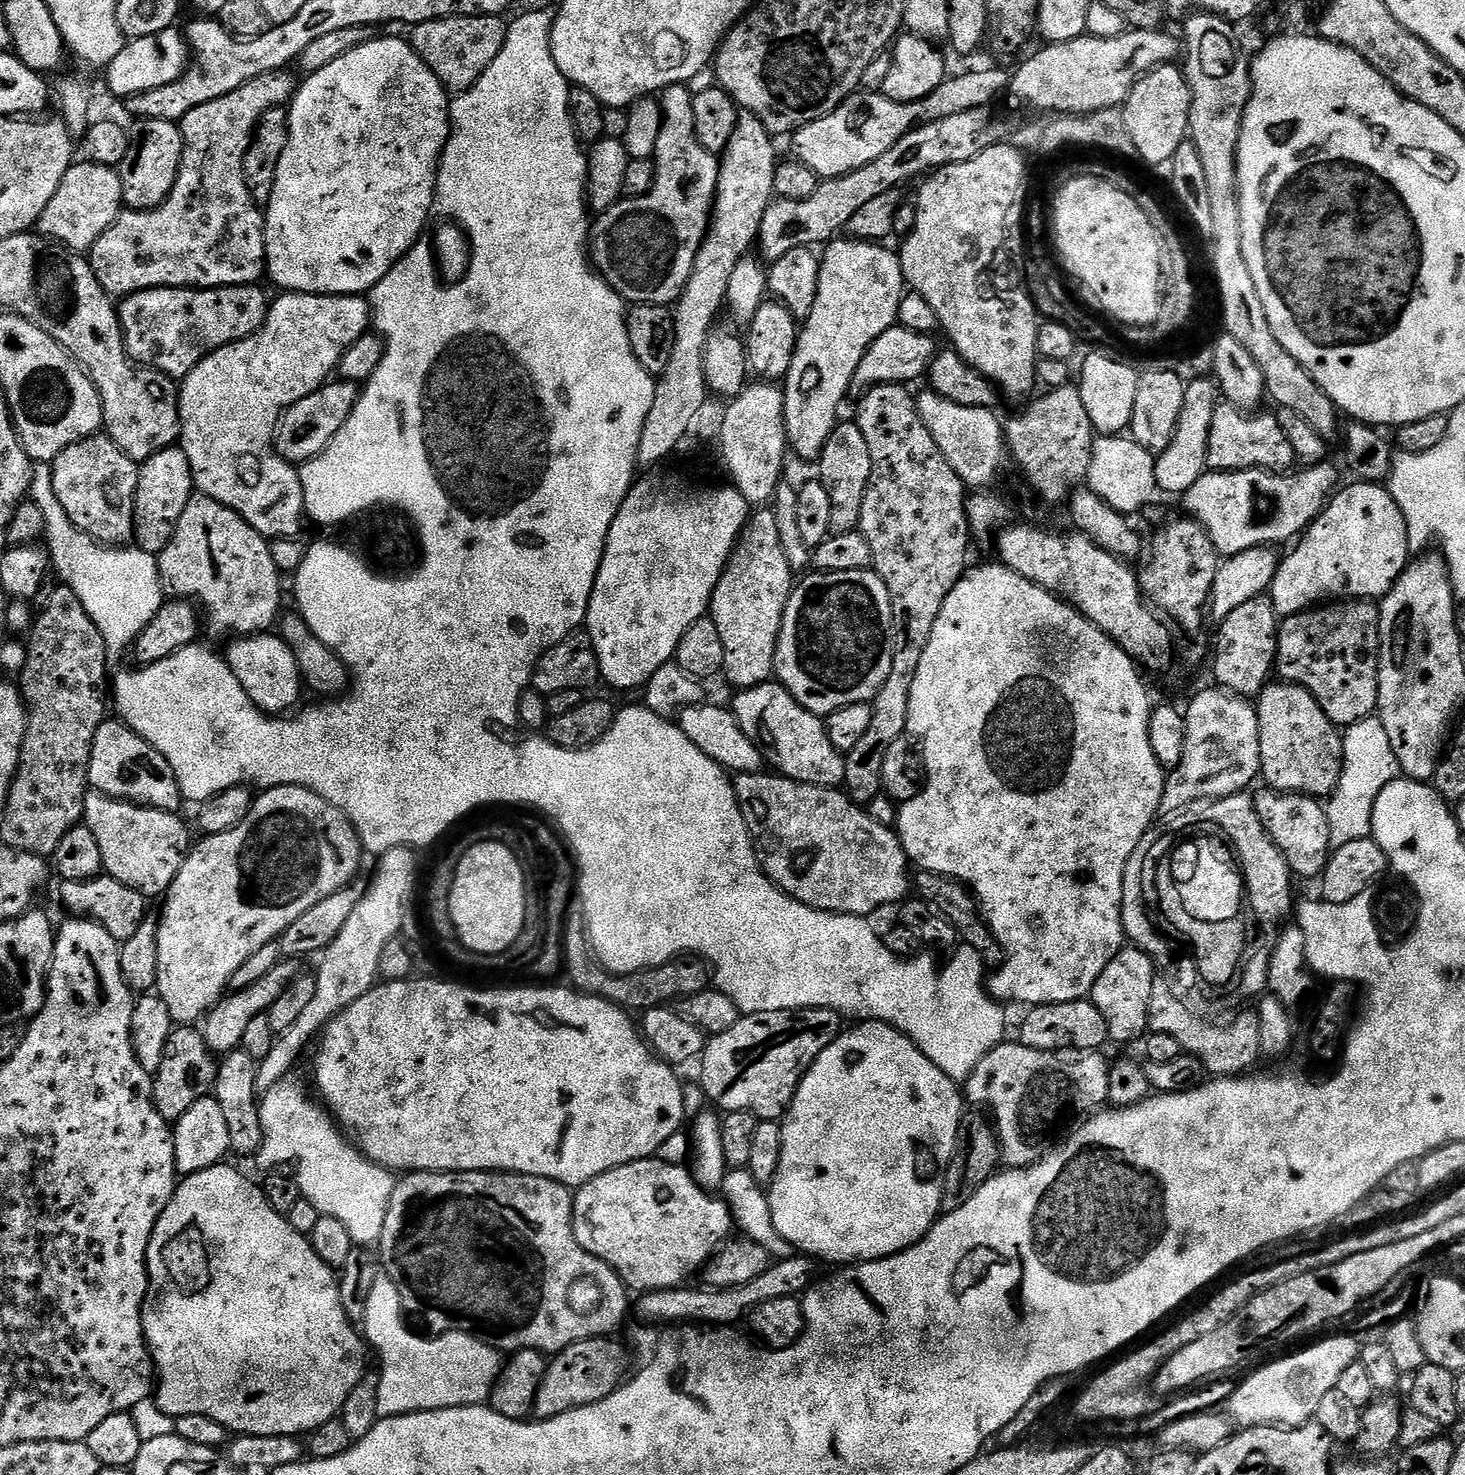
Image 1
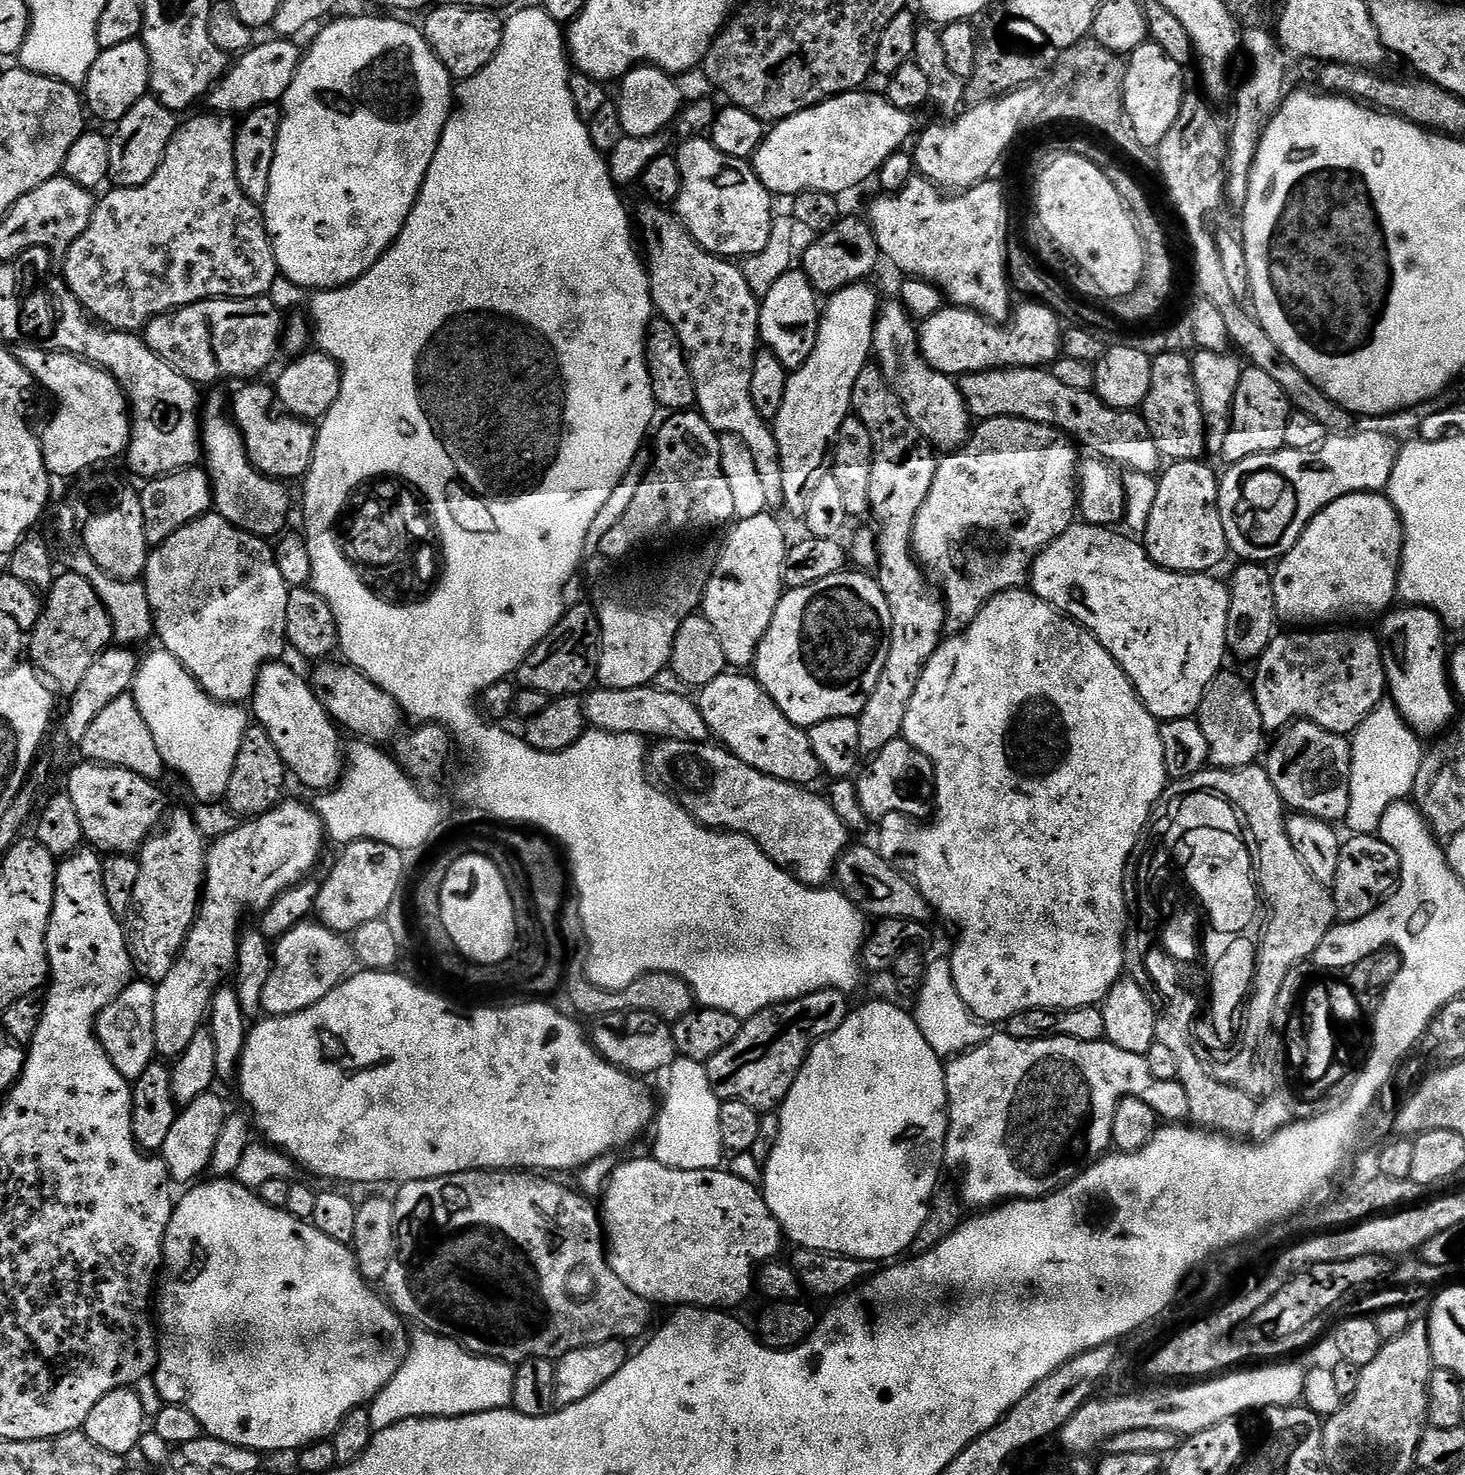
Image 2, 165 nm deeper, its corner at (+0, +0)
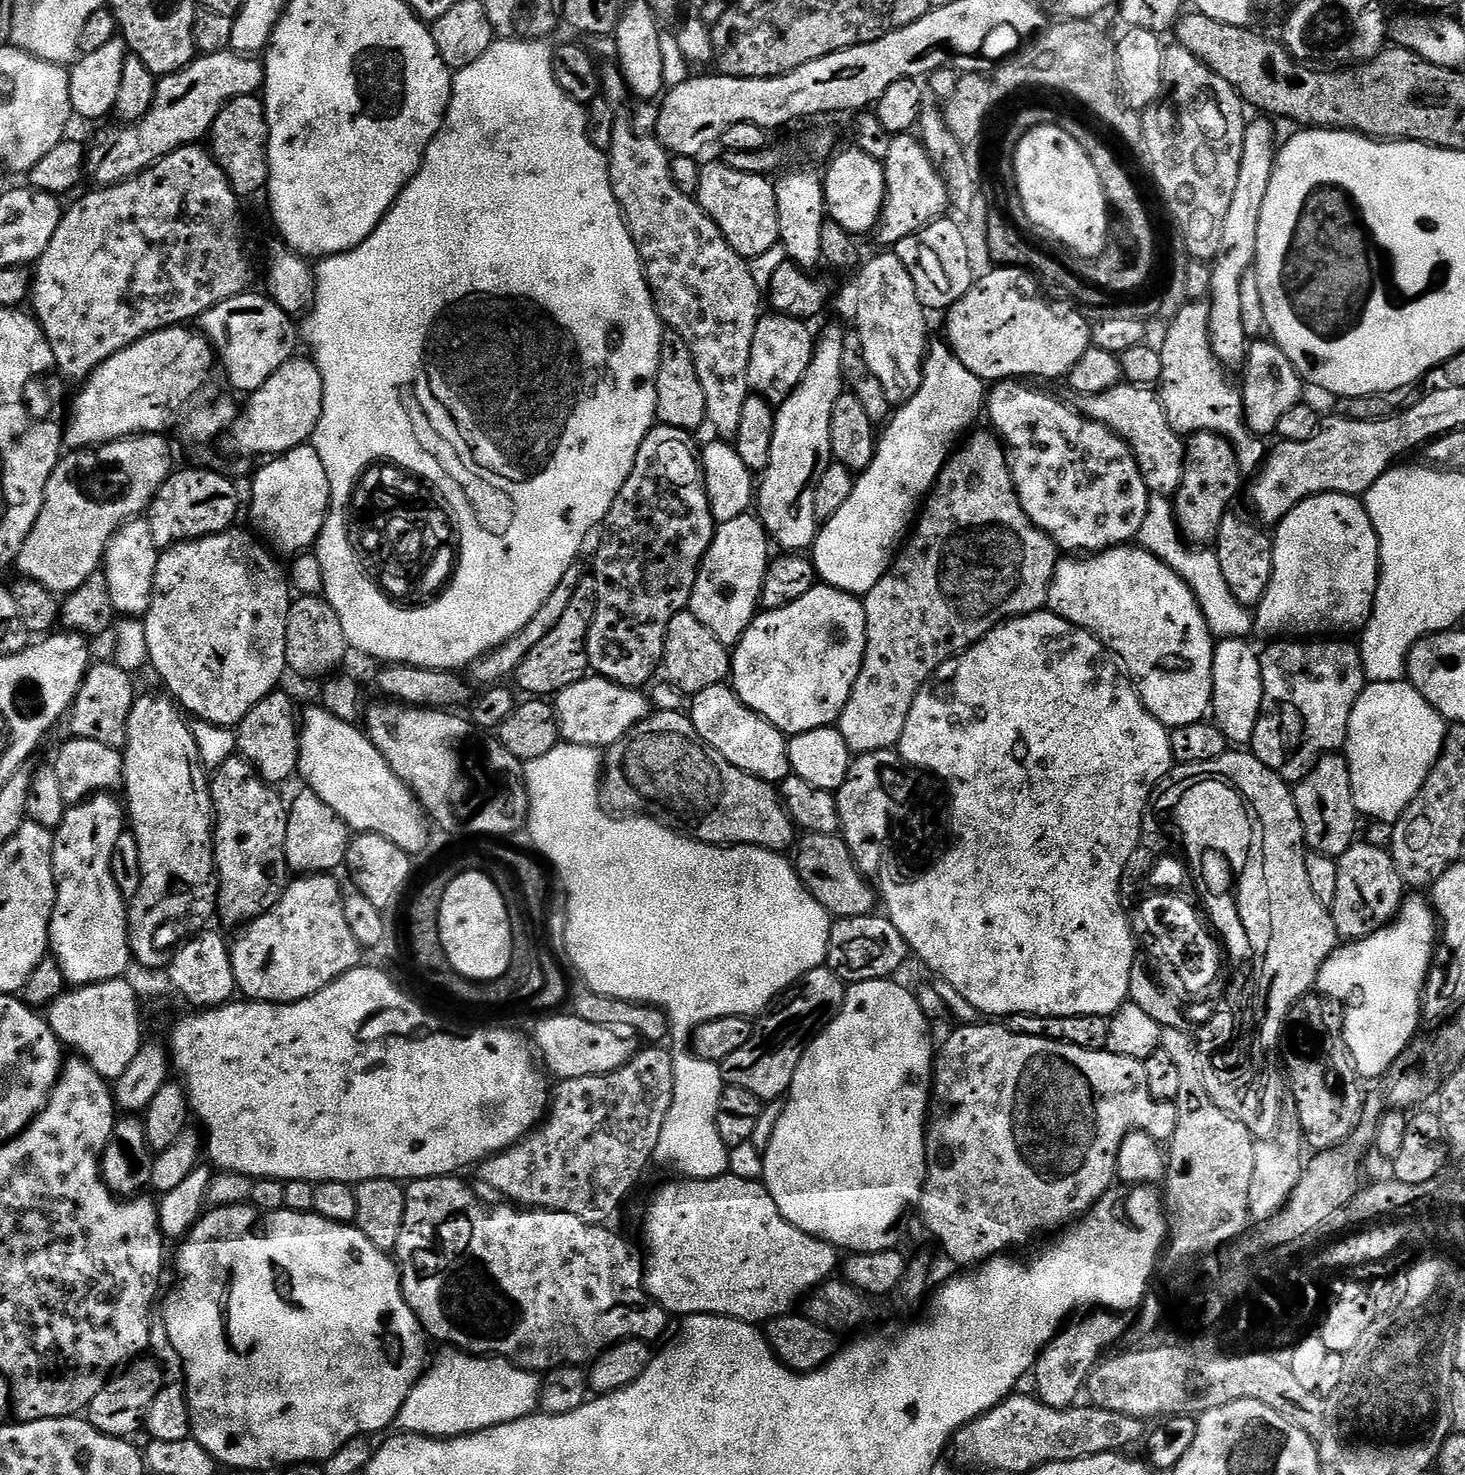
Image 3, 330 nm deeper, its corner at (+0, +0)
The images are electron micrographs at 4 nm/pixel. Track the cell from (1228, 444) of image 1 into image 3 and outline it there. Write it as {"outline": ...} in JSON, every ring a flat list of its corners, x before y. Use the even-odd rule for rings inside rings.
{"outline":[[1256,338,1249,343,1248,359,1243,365,1243,372,1242,395,1246,422,1255,436,1271,437,1275,433,1278,421,1282,419,1282,414,1286,414,1290,406,1299,404,1305,399,1305,381,1290,362,1290,358,1286,358,1282,349,1268,338]]}

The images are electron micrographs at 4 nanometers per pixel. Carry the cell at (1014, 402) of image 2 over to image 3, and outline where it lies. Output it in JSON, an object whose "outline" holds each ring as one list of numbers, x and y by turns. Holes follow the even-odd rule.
{"outline":[[1122,382,1106,390,1106,394,1076,396,1074,404,1081,416,1106,426,1127,442,1151,495,1175,497,1182,482,1186,444,1177,432,1170,430,1170,422,1166,422,1166,410,1152,388]]}

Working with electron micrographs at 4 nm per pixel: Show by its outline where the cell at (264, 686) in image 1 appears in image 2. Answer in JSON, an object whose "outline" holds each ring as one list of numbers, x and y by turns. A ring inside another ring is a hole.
{"outline":[[284,663,266,664,258,674,250,701,251,715,259,727,268,731,270,742,282,754,285,769,296,775,298,783,320,788,316,790,335,788,342,775,341,729,318,702,311,683]]}

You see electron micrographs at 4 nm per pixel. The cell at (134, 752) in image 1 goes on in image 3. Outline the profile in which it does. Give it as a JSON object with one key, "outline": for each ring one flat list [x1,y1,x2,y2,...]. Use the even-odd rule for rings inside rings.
{"outline":[[93,663,84,675,78,694,72,700,70,715,66,720,66,725,72,731,69,733,78,740,102,742,102,746,123,749,126,722,137,695,138,689,132,685,126,669,116,664]]}

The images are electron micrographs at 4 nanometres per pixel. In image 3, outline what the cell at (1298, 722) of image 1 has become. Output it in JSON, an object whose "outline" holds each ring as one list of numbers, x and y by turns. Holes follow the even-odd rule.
{"outline":[[1340,754,1321,756,1308,776,1295,785,1294,795,1298,818,1304,827,1304,842,1311,851,1339,858,1350,850,1356,836,1358,813,1354,806,1354,794,1350,790,1350,770,1347,759]]}

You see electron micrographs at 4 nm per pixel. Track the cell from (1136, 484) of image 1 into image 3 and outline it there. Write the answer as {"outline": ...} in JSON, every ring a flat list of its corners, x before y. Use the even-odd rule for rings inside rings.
{"outline":[[1149,495,1146,519,1142,522,1138,544,1184,579,1186,586,1194,594,1213,637,1220,640,1243,640,1253,635,1253,613,1245,605,1239,604,1234,594,1230,594,1230,586,1226,586,1226,578,1222,575,1222,566,1218,566,1215,551,1201,550,1181,536,1176,524,1176,509,1169,497]]}

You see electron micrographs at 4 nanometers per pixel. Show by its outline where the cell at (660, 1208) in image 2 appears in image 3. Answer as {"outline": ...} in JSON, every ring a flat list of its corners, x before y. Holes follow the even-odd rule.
{"outline":[[725,1174,713,1180,689,1180,687,1178,677,1179,677,1184,664,1184,648,1200,648,1205,644,1208,644,1244,648,1247,648,1252,652,1257,648,1264,643,1265,644,1288,646,1292,660,1304,665,1311,673,1317,683,1318,685,1316,729,1316,735,1320,745,1320,753,1326,763,1325,765,1322,774,1319,776,1316,787,1316,793,1311,792,1308,801,1303,812,1289,817,1288,825,1280,833,1275,832,1272,838,1268,838,1252,831,1244,824,1240,814,1238,798,1226,786,1222,774,1202,774,1198,769,1194,760,1180,747,1180,738,1178,731,1174]]}

